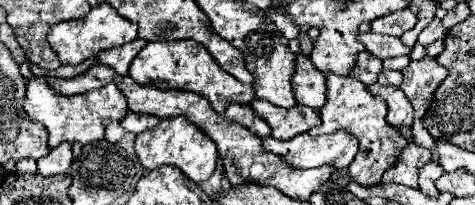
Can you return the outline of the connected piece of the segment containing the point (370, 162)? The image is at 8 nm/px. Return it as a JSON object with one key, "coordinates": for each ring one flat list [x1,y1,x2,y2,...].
{"coordinates":[[326,74,326,88,328,88,328,92,326,92,328,100,318,110,322,124,310,128,308,134,310,136,322,136,322,134,344,130,344,132,352,134,354,138,358,138,360,148,358,148,356,158,348,166,348,176,360,186,378,186,382,182,384,172,398,162,400,154,408,148,410,142,402,136,400,128,394,128,388,124,386,102,372,96,362,82,354,80,352,76]]}

